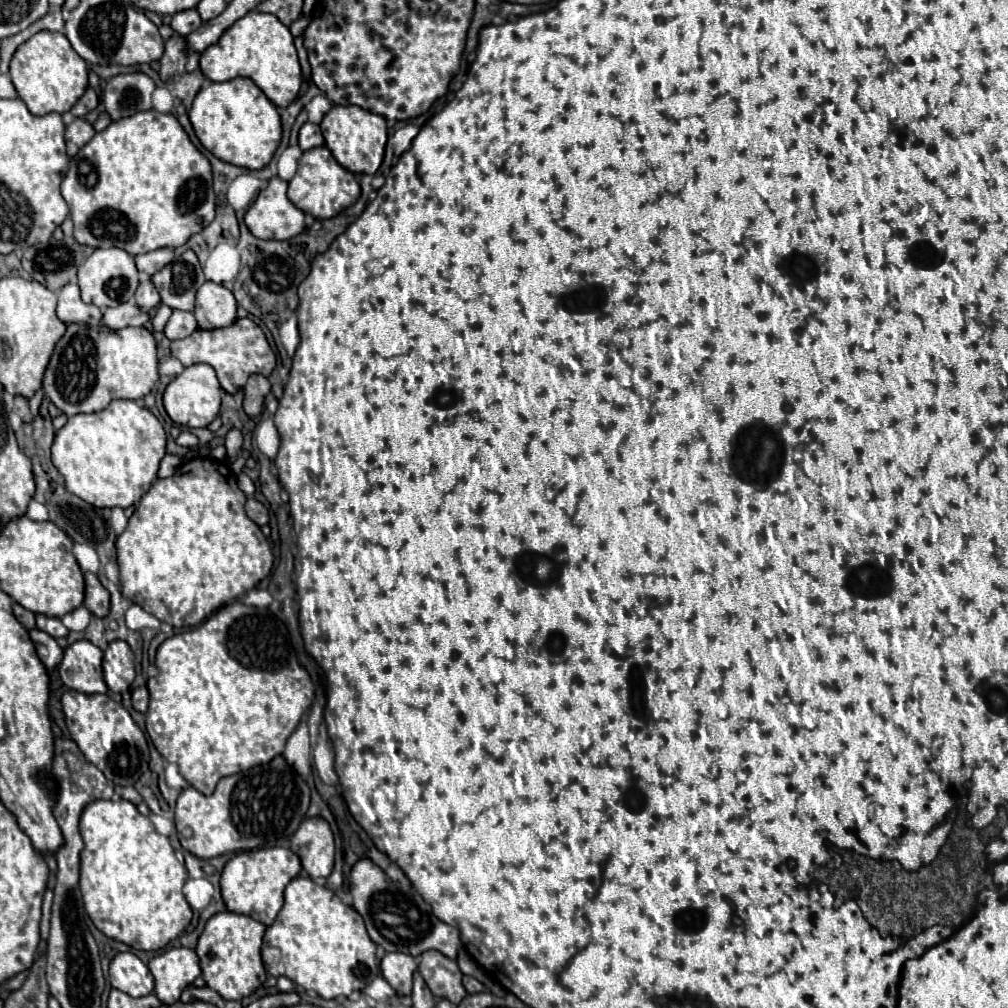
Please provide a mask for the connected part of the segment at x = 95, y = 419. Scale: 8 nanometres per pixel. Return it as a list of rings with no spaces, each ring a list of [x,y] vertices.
[[[115,399],[111,401],[103,411],[97,413],[81,413],[67,419],[65,427],[55,435],[51,453],[53,453],[53,465],[65,479],[65,487],[77,495],[79,499],[91,503],[93,507],[121,507],[127,509],[133,503],[141,499],[141,495],[151,487],[151,483],[157,479],[159,461],[165,457],[165,429],[157,421],[157,417],[137,405],[135,401]]]

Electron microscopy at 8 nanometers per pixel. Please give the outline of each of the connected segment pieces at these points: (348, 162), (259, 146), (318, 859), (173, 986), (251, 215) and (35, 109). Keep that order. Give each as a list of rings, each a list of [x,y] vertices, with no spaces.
[[[333,105],[331,111],[321,121],[321,131],[325,137],[325,147],[333,153],[335,161],[341,167],[359,175],[375,175],[375,171],[383,161],[387,143],[387,123],[381,115],[369,113],[355,105],[349,107]]]
[[[245,77],[225,83],[211,83],[209,87],[201,89],[189,111],[189,121],[197,139],[207,151],[225,163],[251,171],[263,169],[271,161],[281,141],[281,119],[277,107],[251,79]]]
[[[321,817],[305,819],[291,837],[291,849],[299,855],[303,869],[311,877],[329,877],[333,869],[333,833]]]
[[[177,947],[155,955],[149,961],[149,969],[155,977],[155,995],[161,1003],[177,1003],[183,989],[193,985],[201,975],[199,957],[193,949]]]
[[[273,177],[245,213],[245,225],[257,239],[291,239],[305,229],[305,213],[287,199],[287,183]]]
[[[41,31],[15,51],[11,59],[11,79],[17,95],[33,115],[65,113],[87,91],[87,63],[71,47],[65,35]]]

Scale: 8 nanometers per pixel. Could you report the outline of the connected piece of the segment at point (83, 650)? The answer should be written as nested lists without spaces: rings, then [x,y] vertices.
[[[75,641],[65,649],[65,657],[59,665],[61,681],[81,693],[107,693],[103,681],[103,651],[91,641]]]

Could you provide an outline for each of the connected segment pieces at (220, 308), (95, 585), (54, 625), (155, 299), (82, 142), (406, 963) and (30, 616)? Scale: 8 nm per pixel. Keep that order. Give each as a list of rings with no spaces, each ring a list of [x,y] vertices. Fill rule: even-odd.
[[[203,283],[197,291],[195,319],[199,329],[221,329],[229,327],[237,319],[237,301],[229,289],[217,283]]]
[[[85,573],[85,603],[95,617],[105,617],[109,613],[109,593],[91,573]]]
[[[37,615],[37,629],[49,633],[51,637],[59,639],[59,637],[67,637],[69,629],[61,623],[61,619],[55,617],[47,617],[47,615]]]
[[[145,281],[145,283],[141,283],[141,285],[137,287],[135,303],[137,303],[137,307],[141,307],[141,309],[145,309],[145,311],[151,311],[151,309],[159,307],[161,299],[159,299],[159,293],[157,293],[157,289],[153,287],[151,281]]]
[[[75,119],[67,131],[65,131],[65,141],[67,141],[67,155],[75,157],[79,147],[85,147],[93,139],[95,131],[85,119]]]
[[[387,953],[381,959],[381,975],[399,995],[411,995],[415,971],[417,971],[417,959],[413,955]]]
[[[13,605],[13,613],[15,613],[15,617],[19,619],[19,623],[23,623],[23,627],[25,629],[35,629],[35,613],[31,613],[31,611],[27,611],[25,607],[21,607],[21,605]]]

